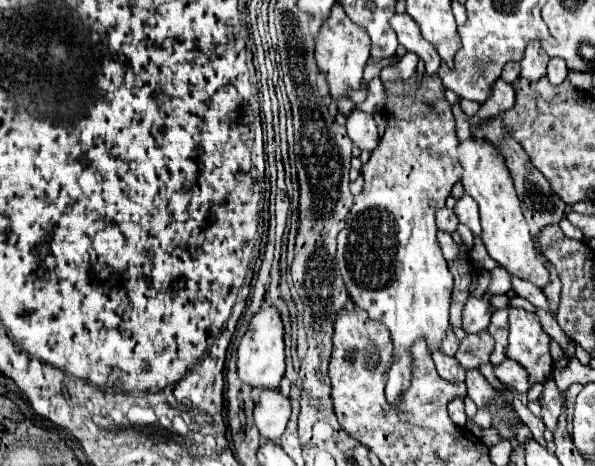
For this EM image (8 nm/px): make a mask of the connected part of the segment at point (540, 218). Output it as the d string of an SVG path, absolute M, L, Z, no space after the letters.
M492 119L492 121L486 121L486 125L480 125L480 129L476 131L476 137L480 139L486 139L490 143L494 143L500 153L504 155L506 159L506 167L510 169L510 175L514 179L514 185L516 185L516 191L518 191L518 197L522 201L522 209L524 209L524 217L530 225L530 233L532 233L532 239L538 239L540 231L548 225L558 225L562 215L564 215L564 201L550 189L550 183L544 179L544 175L532 167L528 155L524 153L524 149L520 147L520 143L516 143L502 127L500 119Z

